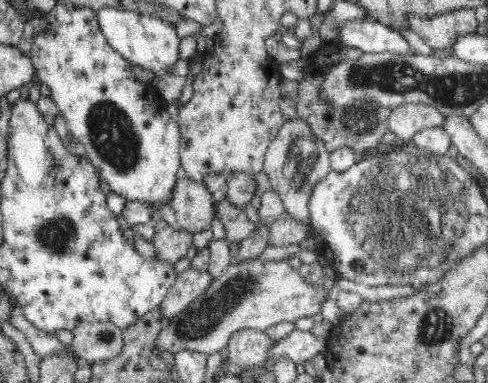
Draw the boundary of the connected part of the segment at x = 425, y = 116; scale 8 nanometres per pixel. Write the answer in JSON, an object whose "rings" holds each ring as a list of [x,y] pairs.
{"rings":[[[428,101],[410,102],[391,109],[389,130],[406,143],[411,143],[414,132],[424,127],[442,127],[445,114]]]}

